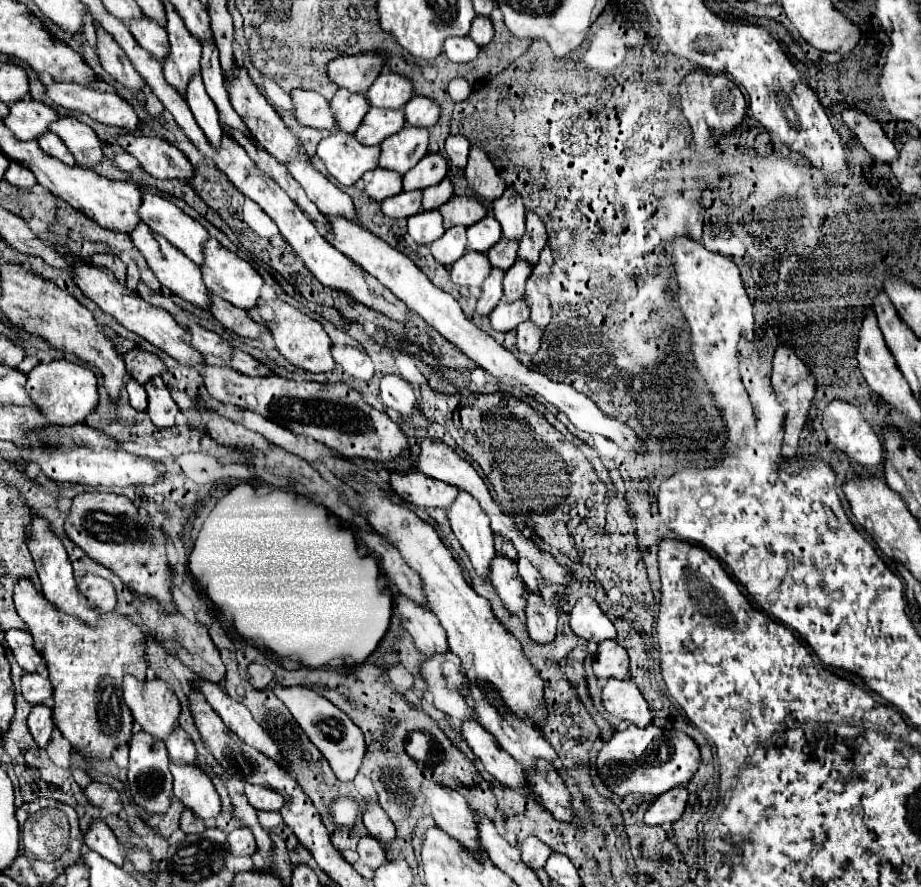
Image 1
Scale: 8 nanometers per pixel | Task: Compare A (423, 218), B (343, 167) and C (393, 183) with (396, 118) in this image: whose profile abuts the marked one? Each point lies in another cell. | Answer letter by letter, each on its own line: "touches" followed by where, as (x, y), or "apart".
A: apart
B: touches (364, 143)
C: apart

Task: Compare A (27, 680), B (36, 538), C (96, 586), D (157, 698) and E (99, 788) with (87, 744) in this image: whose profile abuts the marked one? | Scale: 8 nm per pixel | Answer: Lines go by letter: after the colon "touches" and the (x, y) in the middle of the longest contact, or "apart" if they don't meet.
A: touches (51, 686)
B: touches (68, 614)
C: touches (104, 611)
D: touches (123, 695)
E: apart

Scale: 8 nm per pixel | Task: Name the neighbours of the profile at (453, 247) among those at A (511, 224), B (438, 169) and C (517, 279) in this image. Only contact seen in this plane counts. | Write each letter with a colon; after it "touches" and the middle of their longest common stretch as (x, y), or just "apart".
A: apart
B: apart
C: apart

